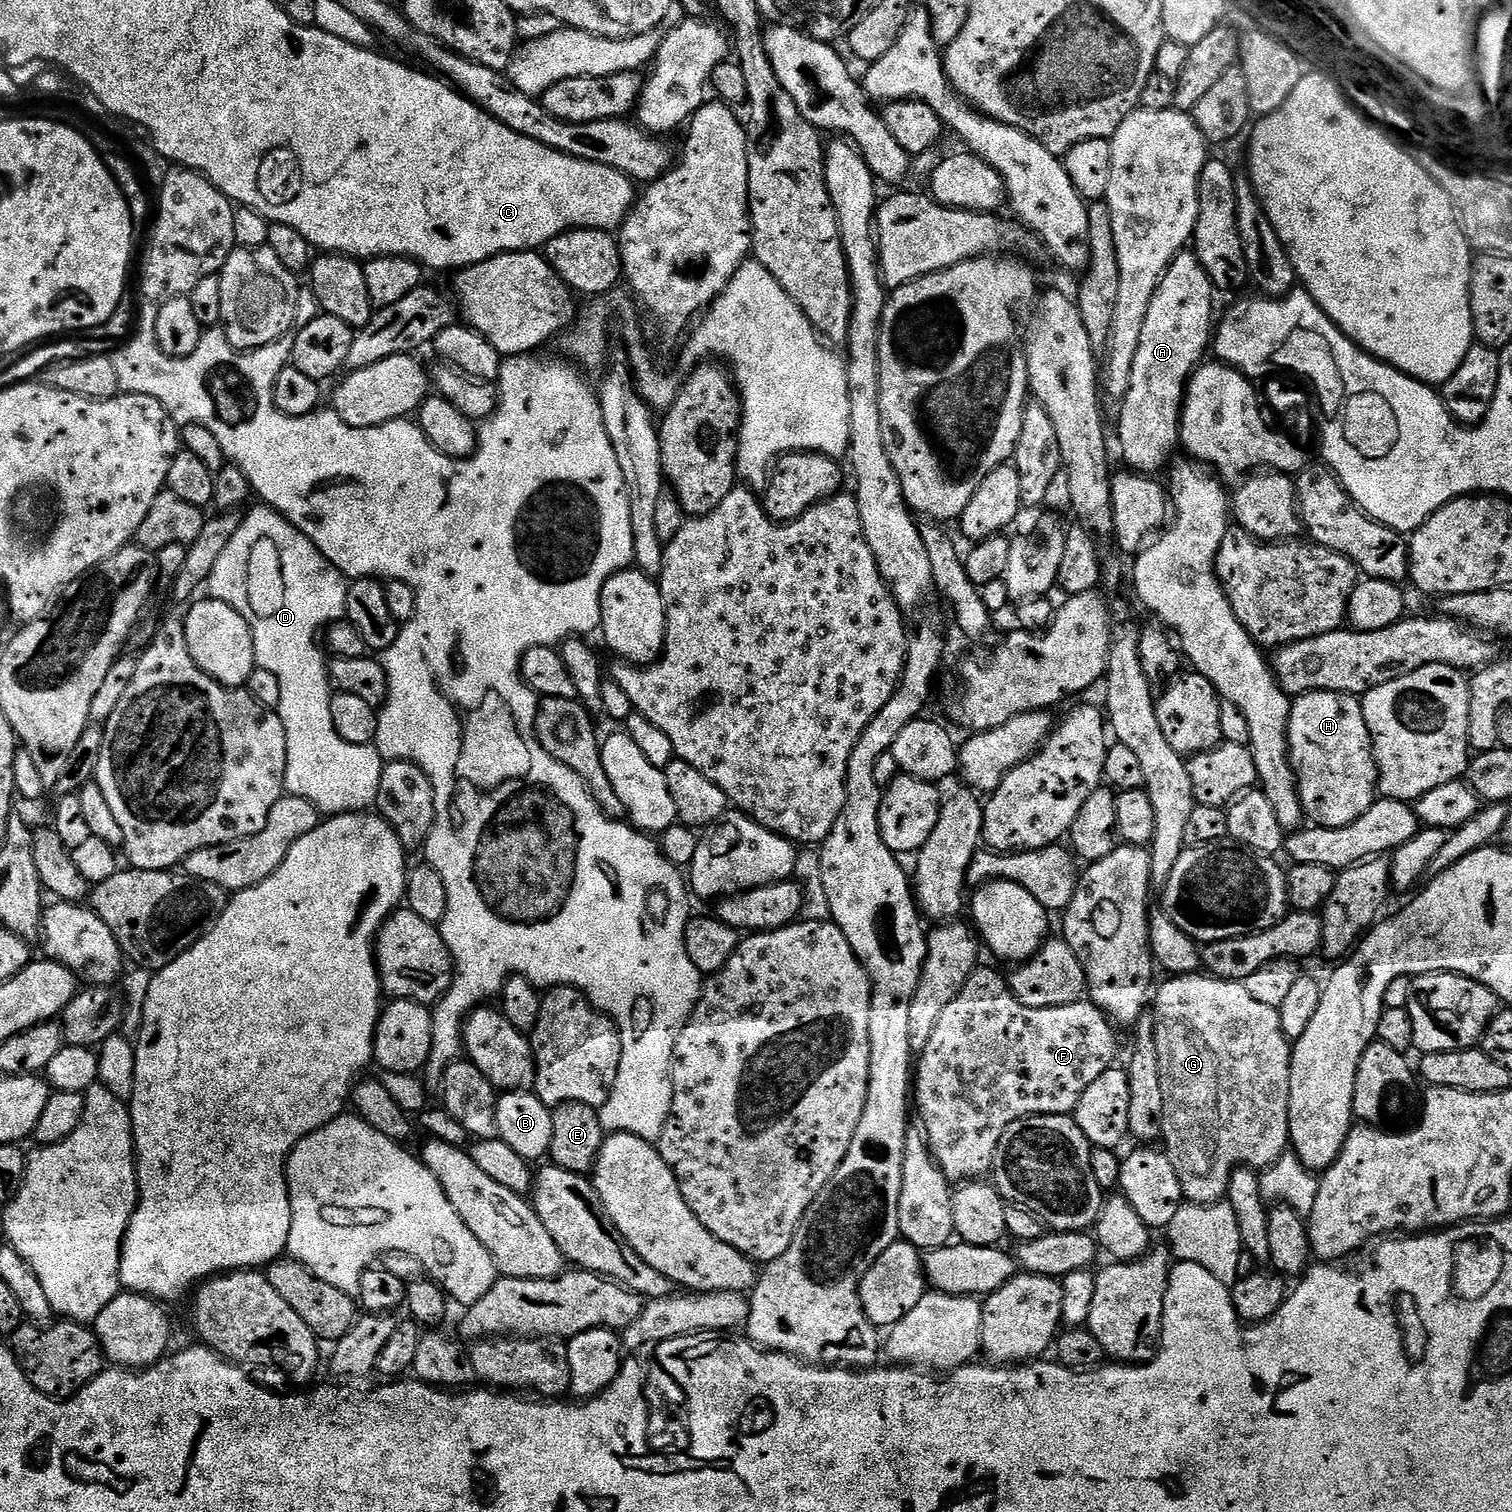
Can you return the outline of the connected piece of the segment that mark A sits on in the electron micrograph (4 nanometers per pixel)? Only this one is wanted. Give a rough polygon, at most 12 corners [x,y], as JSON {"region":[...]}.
{"region":[[1195,251],[1150,298],[1116,436],[1131,471],[1180,444],[1188,377],[1214,336]]}

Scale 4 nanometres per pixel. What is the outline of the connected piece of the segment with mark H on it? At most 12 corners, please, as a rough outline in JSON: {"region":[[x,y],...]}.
{"region":[[1357,697],[1292,700],[1288,750],[1304,815],[1346,826],[1375,804]]}

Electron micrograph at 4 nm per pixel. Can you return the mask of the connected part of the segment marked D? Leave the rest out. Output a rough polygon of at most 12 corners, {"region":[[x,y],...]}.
{"region":[[283,514],[241,519],[206,585],[278,674],[287,795],[376,803],[386,760],[330,719],[316,641],[349,581]]}

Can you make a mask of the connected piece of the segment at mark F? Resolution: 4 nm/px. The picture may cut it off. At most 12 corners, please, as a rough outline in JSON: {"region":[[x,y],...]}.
{"region":[[977,966],[914,1064],[914,1112],[950,1182],[1006,1126],[1067,1116],[1113,1067],[1081,998],[1021,1002]]}

